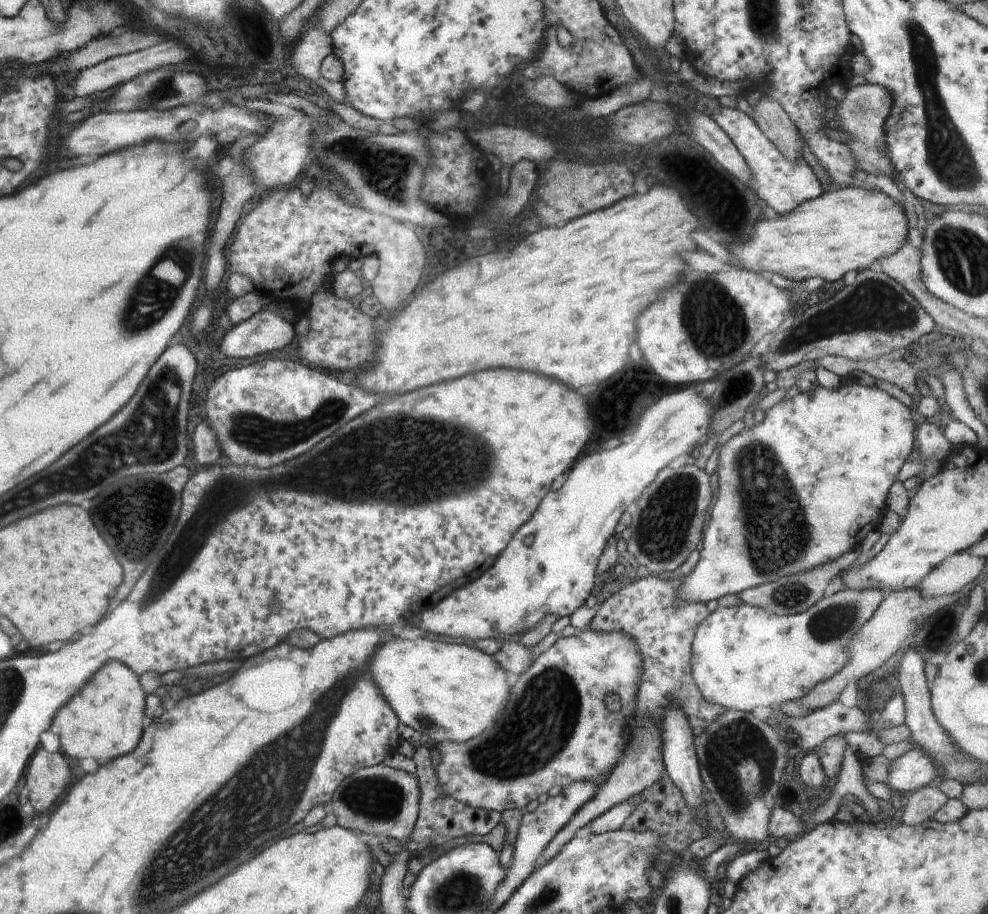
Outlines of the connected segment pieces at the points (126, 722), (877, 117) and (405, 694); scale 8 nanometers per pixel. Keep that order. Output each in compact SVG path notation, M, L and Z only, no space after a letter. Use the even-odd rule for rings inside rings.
M118 661L108 662L100 672L66 703L54 718L50 730L59 738L60 751L72 758L114 760L132 752L142 736L144 692L135 671Z
M864 84L847 88L846 97L841 100L840 106L836 108L838 121L840 121L842 132L838 133L843 141L851 148L859 170L865 170L873 175L886 175L891 179L898 177L891 160L885 154L886 142L883 131L884 121L889 117L893 96L887 88L880 85Z
M422 637L415 640L392 638L373 654L369 670L399 722L428 736L435 747L448 741L463 743L478 736L492 726L511 695L511 676L490 655L466 644Z

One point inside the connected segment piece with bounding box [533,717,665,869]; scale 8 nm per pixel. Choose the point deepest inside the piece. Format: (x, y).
(641, 765)

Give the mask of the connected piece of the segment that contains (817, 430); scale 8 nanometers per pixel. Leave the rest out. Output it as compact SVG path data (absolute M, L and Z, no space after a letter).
M844 380L839 387L828 390L818 386L814 390L799 393L790 400L776 403L765 412L766 416L761 423L754 424L751 428L731 431L723 441L723 446L718 458L718 498L712 508L710 521L703 530L703 544L700 558L694 570L684 576L684 582L679 590L679 599L690 602L706 604L709 600L718 600L726 594L740 594L743 590L769 583L777 578L803 573L817 566L831 563L845 552L858 550L868 532L879 530L881 520L887 509L886 496L890 486L897 480L899 468L906 462L913 452L915 422L912 420L910 409L902 402L892 397L876 385L874 387L860 386L850 380Z

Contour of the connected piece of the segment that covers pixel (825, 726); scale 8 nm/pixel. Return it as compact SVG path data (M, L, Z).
M836 700L799 719L788 717L780 710L772 708L766 722L772 728L784 727L786 730L794 728L805 746L816 751L825 738L868 730L870 717L859 707L848 707Z

